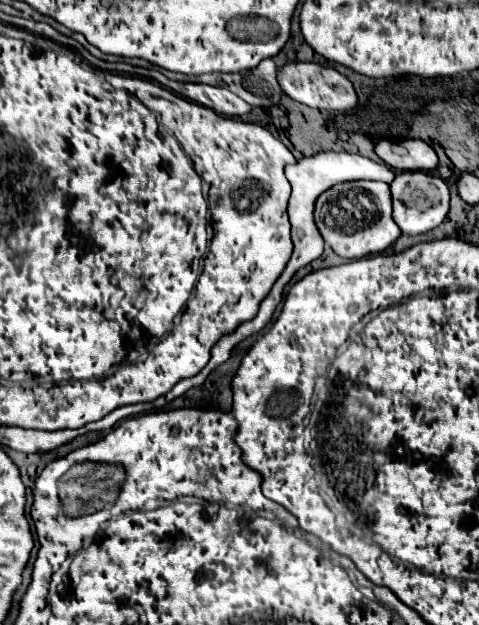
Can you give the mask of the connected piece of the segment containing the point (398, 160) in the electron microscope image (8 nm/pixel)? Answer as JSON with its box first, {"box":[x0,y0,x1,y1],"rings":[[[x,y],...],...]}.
{"box":[376,140,438,170],"rings":[[[380,140],[376,154],[392,168],[398,170],[434,170],[438,156],[424,140]]]}

